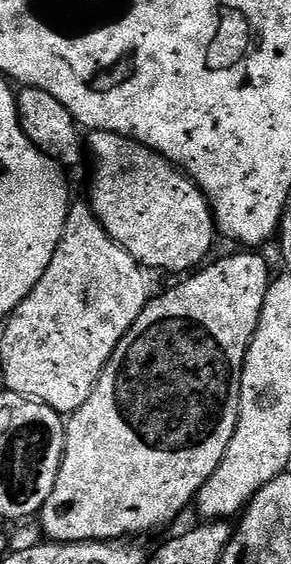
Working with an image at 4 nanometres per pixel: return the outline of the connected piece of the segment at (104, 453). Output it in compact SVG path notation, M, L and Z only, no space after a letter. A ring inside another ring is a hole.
M260 252L240 253L244 254L232 254L229 258L218 259L217 262L209 261L191 276L177 281L180 283L173 290L168 290L165 294L158 295L157 298L155 295L138 316L138 320L134 320L134 324L118 344L106 368L100 373L96 387L90 392L90 400L86 400L86 404L82 404L82 408L75 410L67 419L64 432L64 459L60 465L58 480L54 484L54 492L50 492L46 504L38 515L38 525L45 539L56 544L61 542L119 542L135 539L135 534L148 534L151 530L166 525L175 514L182 513L187 506L189 509L193 505L197 492L206 484L206 480L214 476L218 464L222 464L222 456L226 456L226 448L230 448L230 440L238 424L242 368L248 346L252 343L252 337L258 328L258 320L262 316L262 304L266 300L270 281L268 262L260 255Z

